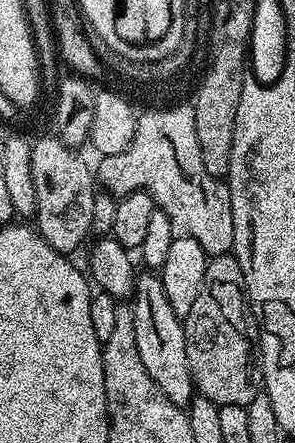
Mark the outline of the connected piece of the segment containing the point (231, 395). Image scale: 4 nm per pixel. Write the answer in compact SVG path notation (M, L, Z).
M204 280L184 325L188 368L195 391L219 407L228 404L247 407L264 383L254 382L254 374L262 374L260 335L250 312L250 303L246 301L246 288L210 290L210 282Z

